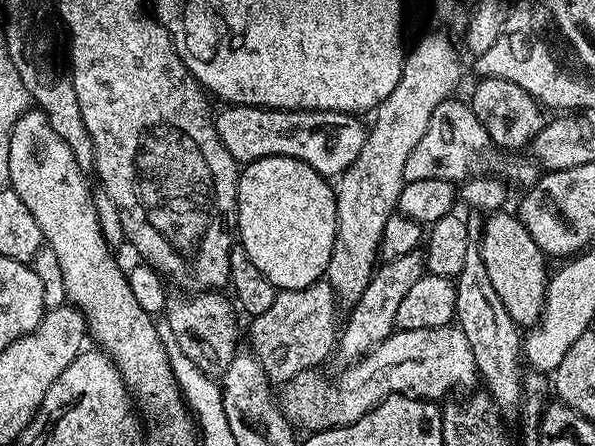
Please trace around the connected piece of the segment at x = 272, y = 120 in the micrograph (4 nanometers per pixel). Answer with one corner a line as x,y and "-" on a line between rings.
228,105
214,117
218,139
237,163
263,157
289,157
305,161
329,179
339,178
358,159
368,129
359,116
309,109
263,109
253,105

